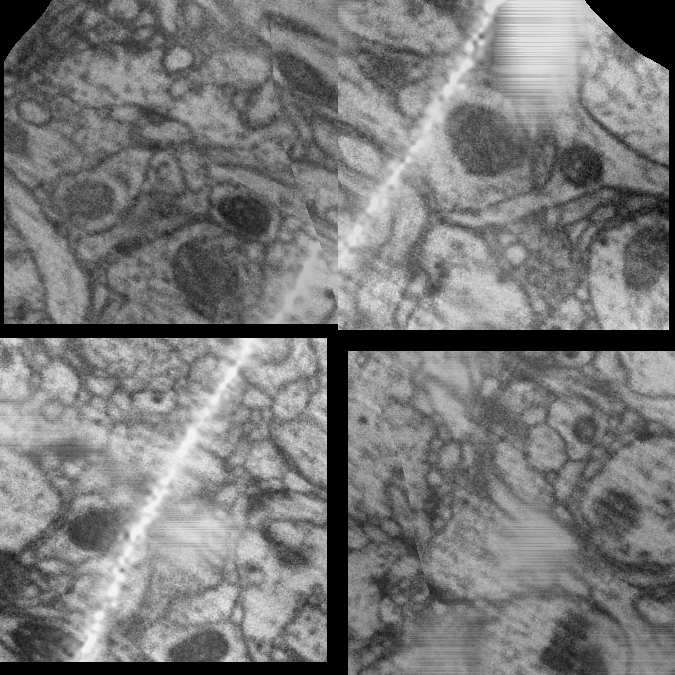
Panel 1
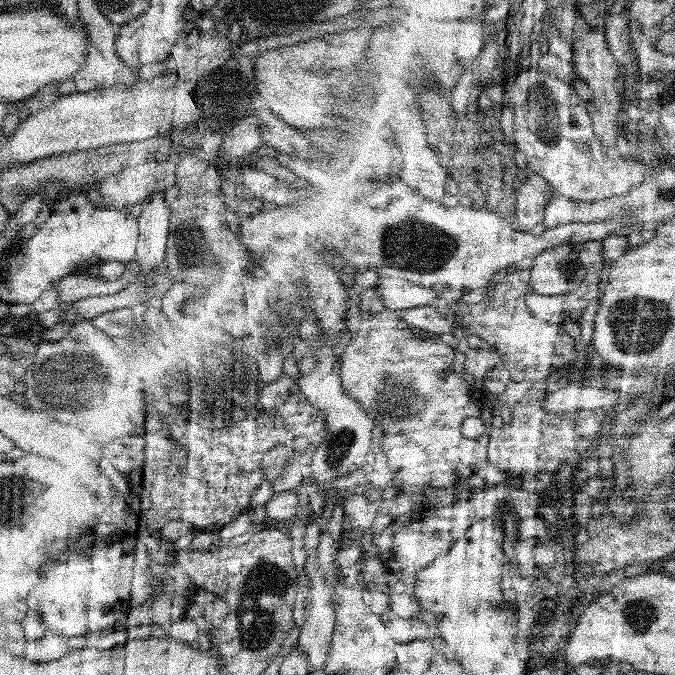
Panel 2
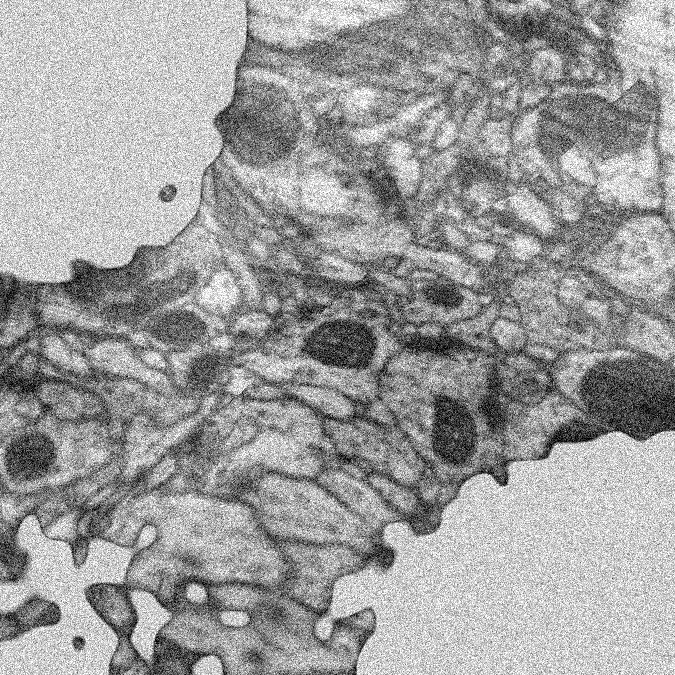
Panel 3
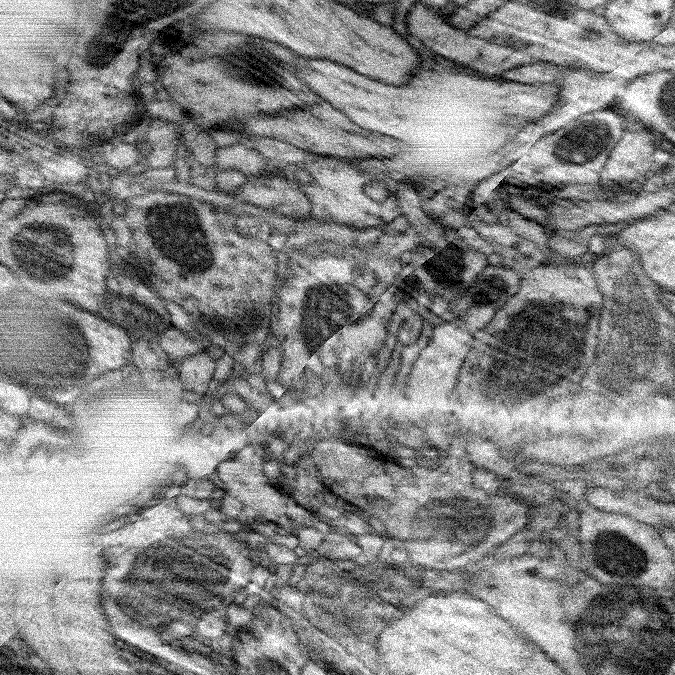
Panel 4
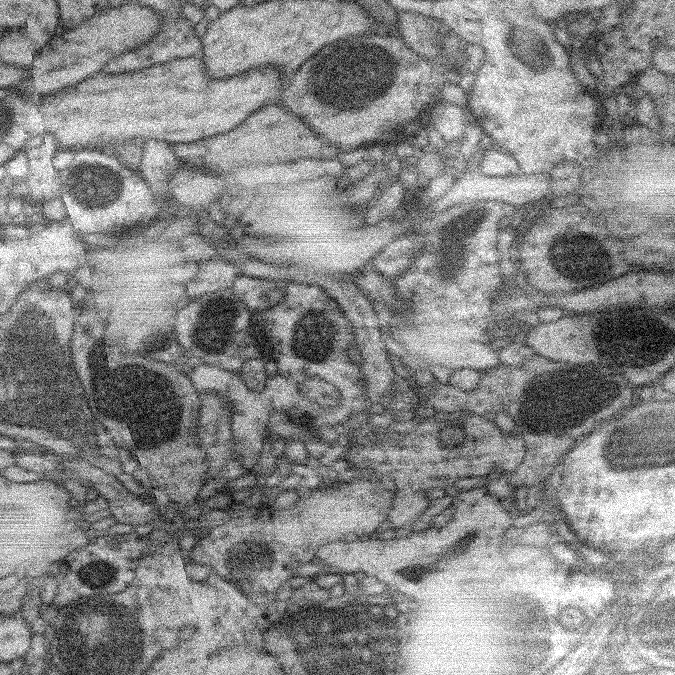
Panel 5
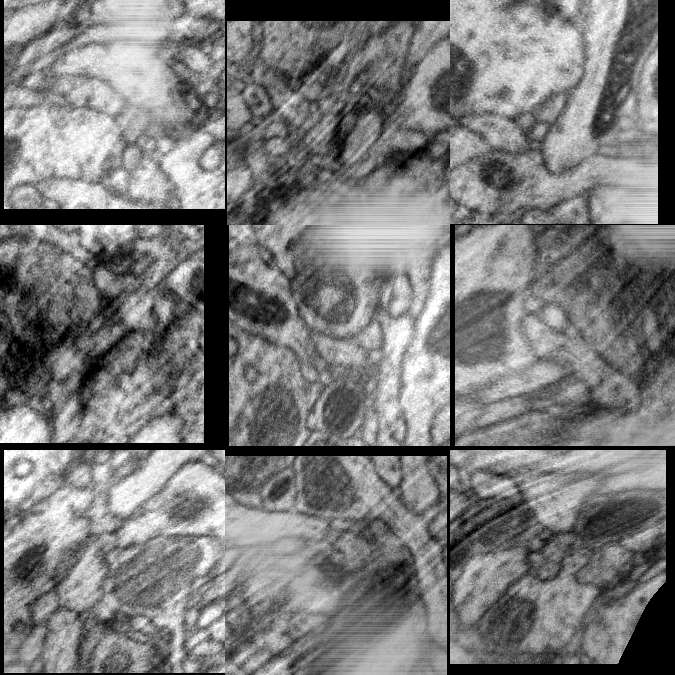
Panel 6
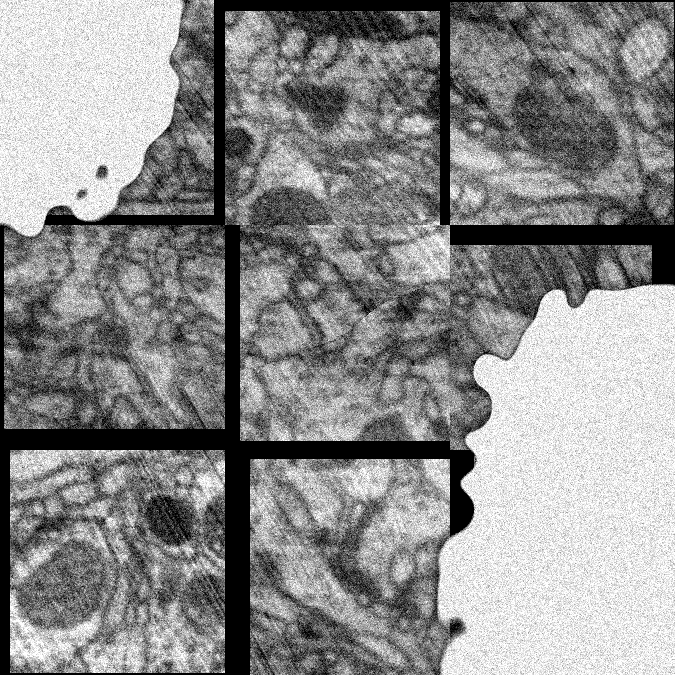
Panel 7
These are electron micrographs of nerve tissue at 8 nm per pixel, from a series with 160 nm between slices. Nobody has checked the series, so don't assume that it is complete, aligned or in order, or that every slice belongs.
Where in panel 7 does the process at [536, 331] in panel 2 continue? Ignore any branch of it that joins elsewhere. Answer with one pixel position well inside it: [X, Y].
[408, 518]

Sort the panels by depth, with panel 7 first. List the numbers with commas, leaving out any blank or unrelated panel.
7, 6, 2, 1, 5, 4, 3

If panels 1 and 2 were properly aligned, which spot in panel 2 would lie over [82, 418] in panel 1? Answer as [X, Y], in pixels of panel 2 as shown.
[196, 565]

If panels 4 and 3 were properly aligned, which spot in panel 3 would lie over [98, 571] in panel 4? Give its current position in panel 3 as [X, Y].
[669, 139]

